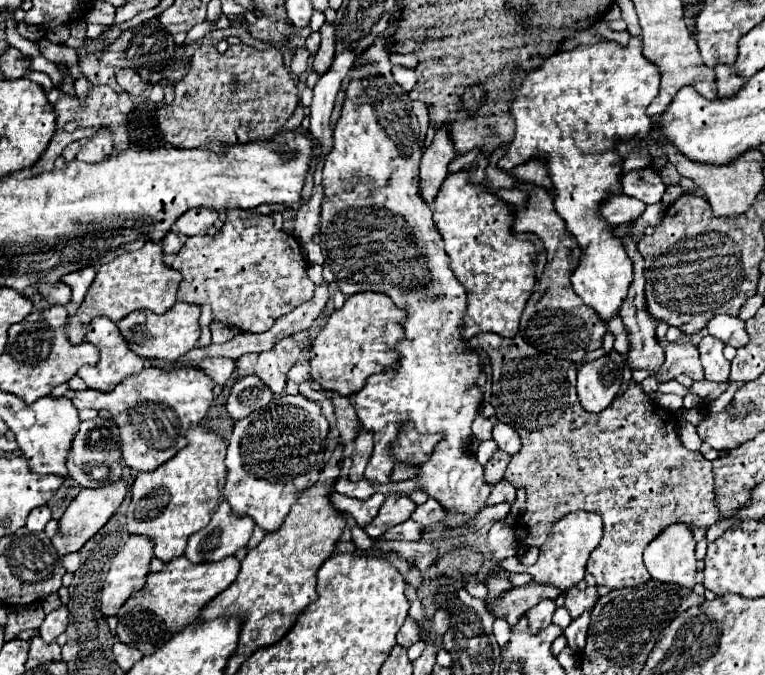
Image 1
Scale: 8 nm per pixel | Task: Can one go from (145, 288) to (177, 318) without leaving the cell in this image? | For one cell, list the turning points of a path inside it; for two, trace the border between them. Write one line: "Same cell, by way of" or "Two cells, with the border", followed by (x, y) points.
Two cells, with the border (117, 323), (127, 314), (137, 310), (145, 309), (155, 312), (155, 314), (164, 314), (167, 310), (172, 309), (175, 302), (178, 301)

